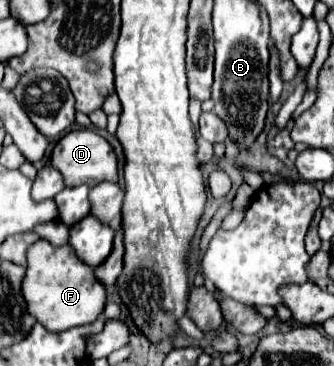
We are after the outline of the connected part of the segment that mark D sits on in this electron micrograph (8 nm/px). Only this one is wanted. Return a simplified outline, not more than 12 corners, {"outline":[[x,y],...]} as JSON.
{"outline":[[91,129],[61,137],[51,165],[65,185],[117,183],[117,155]]}

